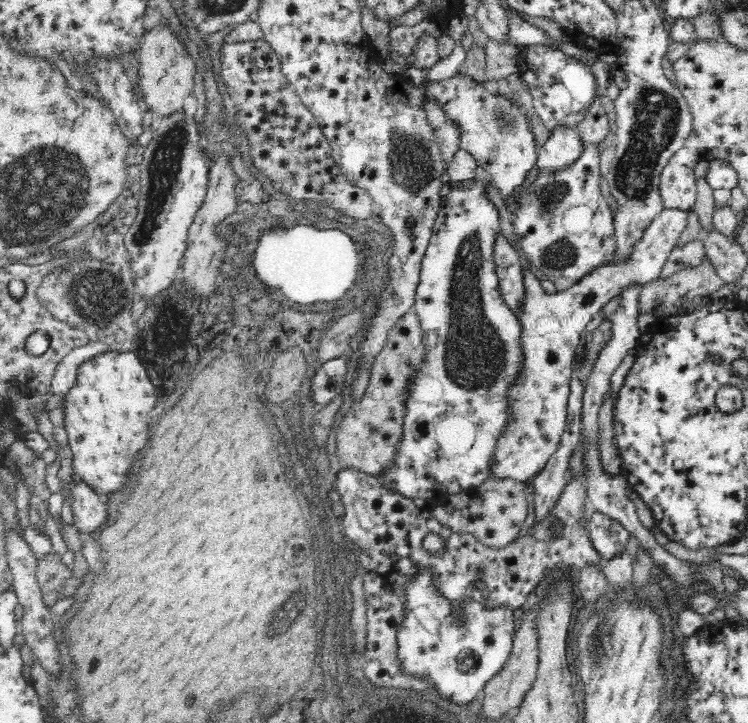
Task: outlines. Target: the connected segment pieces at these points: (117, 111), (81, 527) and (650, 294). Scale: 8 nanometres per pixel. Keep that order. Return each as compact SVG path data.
M100 59L95 68L97 68L95 78L99 80L99 91L108 108L129 145L136 145L143 133L145 107L134 95L133 83L116 61L108 62L106 59Z
M74 480L71 498L73 522L81 533L94 534L108 522L106 499L86 483Z
M704 254L694 266L684 266L670 278L649 282L641 287L639 305L646 312L658 299L664 303L664 310L658 316L678 312L677 303L684 297L712 294L726 283L720 278L712 261Z

